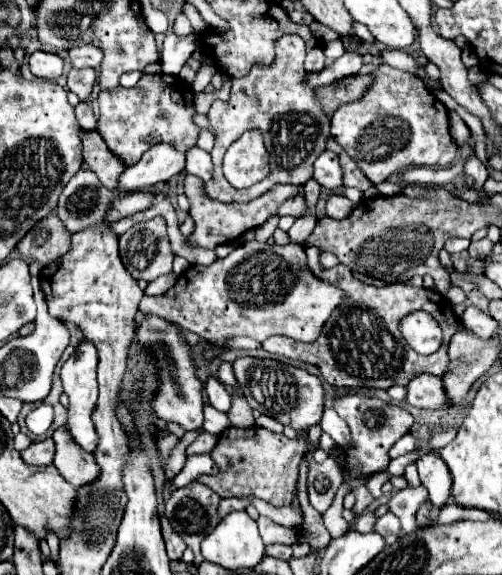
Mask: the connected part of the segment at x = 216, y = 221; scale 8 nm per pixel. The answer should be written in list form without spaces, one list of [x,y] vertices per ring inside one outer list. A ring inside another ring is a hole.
[[[186,174],[184,178],[184,194],[188,196],[190,200],[189,215],[195,221],[196,230],[192,236],[188,236],[188,240],[196,246],[202,246],[202,248],[210,248],[214,250],[218,244],[226,244],[226,242],[232,242],[236,240],[240,234],[244,234],[246,230],[250,228],[258,228],[260,224],[264,224],[268,220],[268,216],[276,214],[279,206],[285,202],[288,198],[292,198],[299,194],[298,187],[294,185],[282,185],[278,184],[268,190],[262,196],[256,198],[256,200],[250,200],[250,202],[220,202],[220,200],[214,200],[206,194],[204,190],[204,182],[192,174]]]

